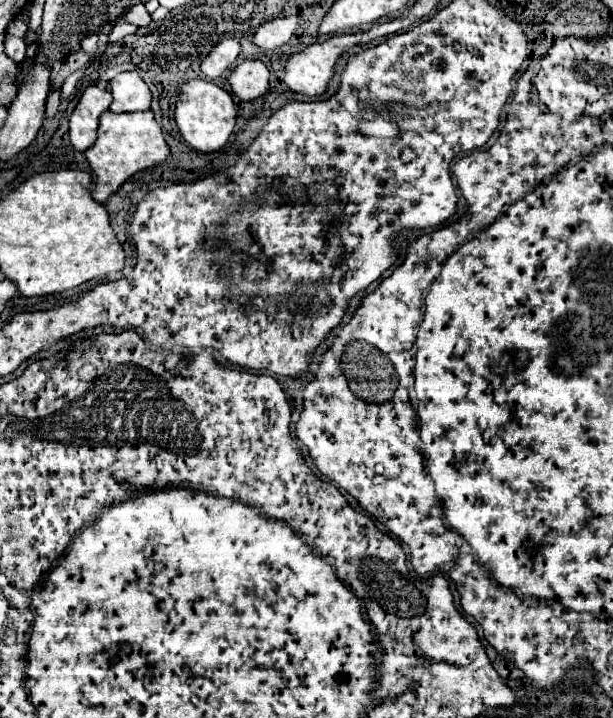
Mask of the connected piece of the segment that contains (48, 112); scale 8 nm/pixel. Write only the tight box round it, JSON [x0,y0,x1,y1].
[45,89,59,119]

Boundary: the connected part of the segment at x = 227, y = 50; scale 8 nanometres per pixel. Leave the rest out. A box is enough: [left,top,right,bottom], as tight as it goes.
[201,39,239,81]

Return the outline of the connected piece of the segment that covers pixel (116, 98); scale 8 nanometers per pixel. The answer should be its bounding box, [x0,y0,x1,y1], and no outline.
[109,73,151,113]

